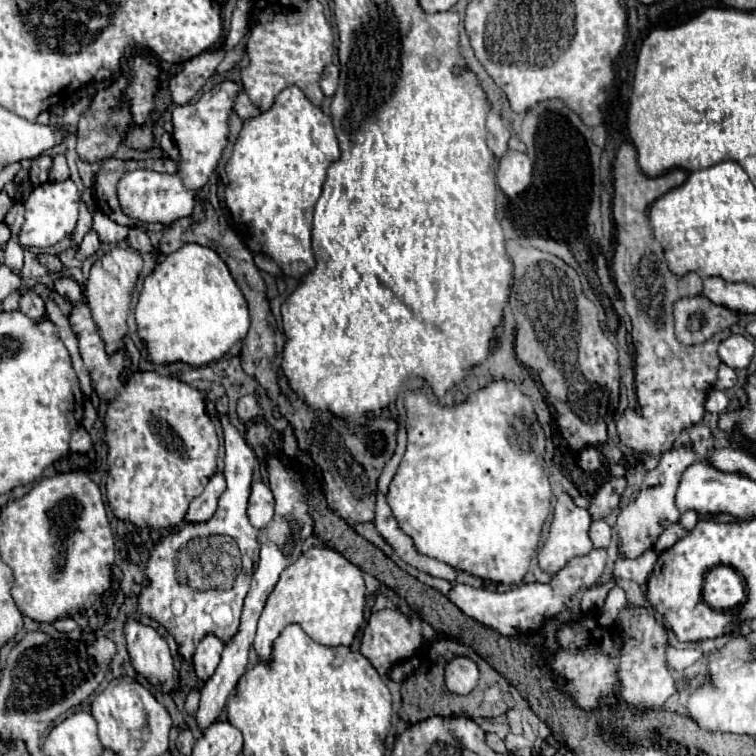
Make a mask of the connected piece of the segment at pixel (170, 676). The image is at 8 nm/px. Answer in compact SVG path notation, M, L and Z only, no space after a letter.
M127 617L123 633L127 639L131 663L139 675L147 677L167 693L179 687L179 673L173 665L167 641L161 633L157 633L157 629Z

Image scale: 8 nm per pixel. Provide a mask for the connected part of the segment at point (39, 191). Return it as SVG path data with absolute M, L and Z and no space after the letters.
M71 179L63 183L43 183L35 187L25 201L25 223L19 233L19 243L23 247L51 247L61 241L65 235L69 237L77 225L79 213L79 191Z

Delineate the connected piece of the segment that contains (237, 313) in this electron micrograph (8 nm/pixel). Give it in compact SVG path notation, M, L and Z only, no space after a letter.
M187 243L165 257L145 279L135 307L139 337L155 363L183 361L193 367L221 359L249 329L247 301L225 261L209 247Z

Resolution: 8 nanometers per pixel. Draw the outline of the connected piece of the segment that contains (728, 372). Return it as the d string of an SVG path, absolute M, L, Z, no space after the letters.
M724 363L719 366L715 388L719 390L732 388L737 382L737 375L734 369Z

